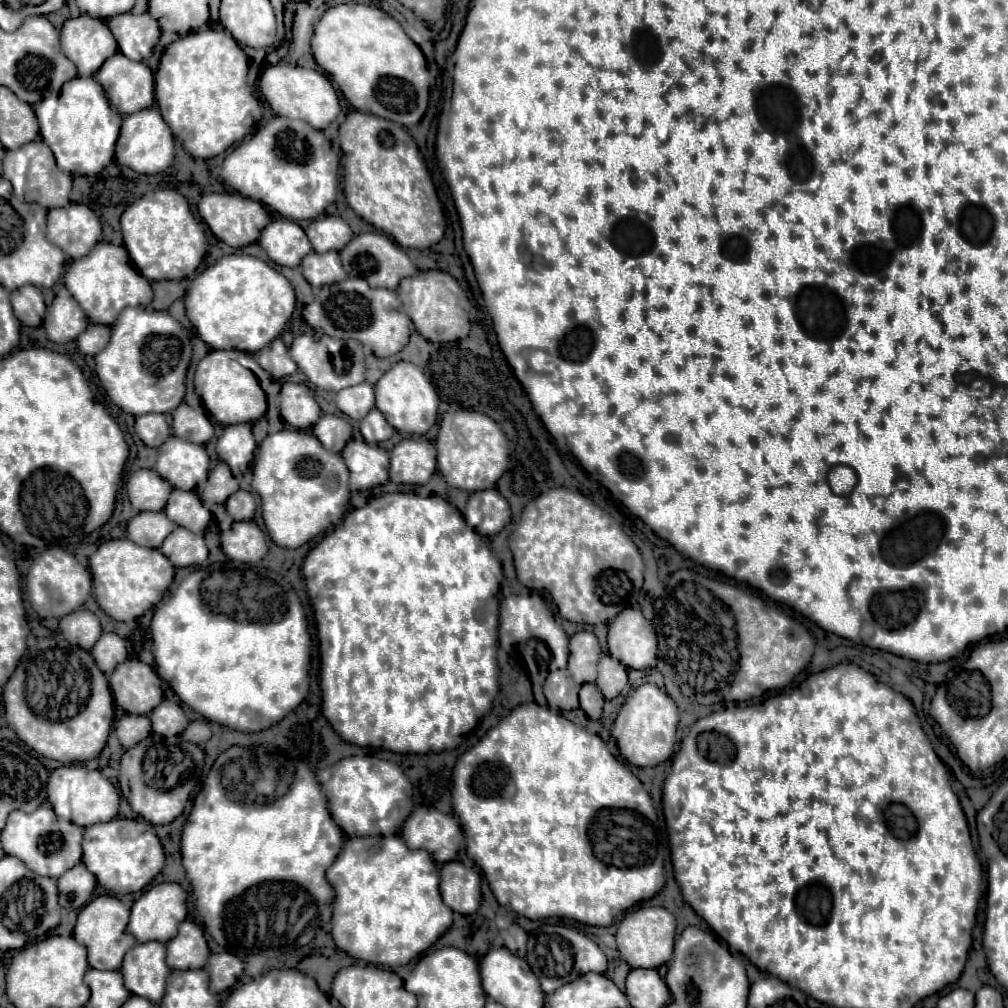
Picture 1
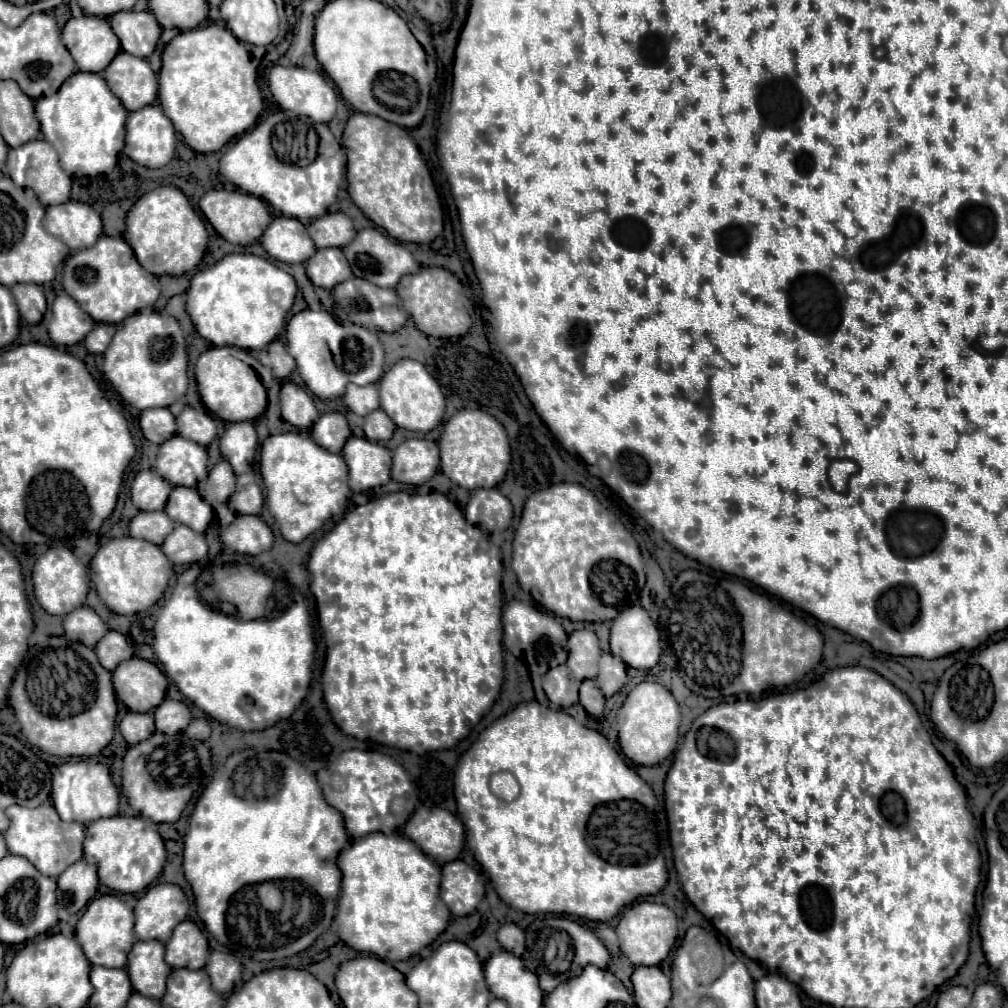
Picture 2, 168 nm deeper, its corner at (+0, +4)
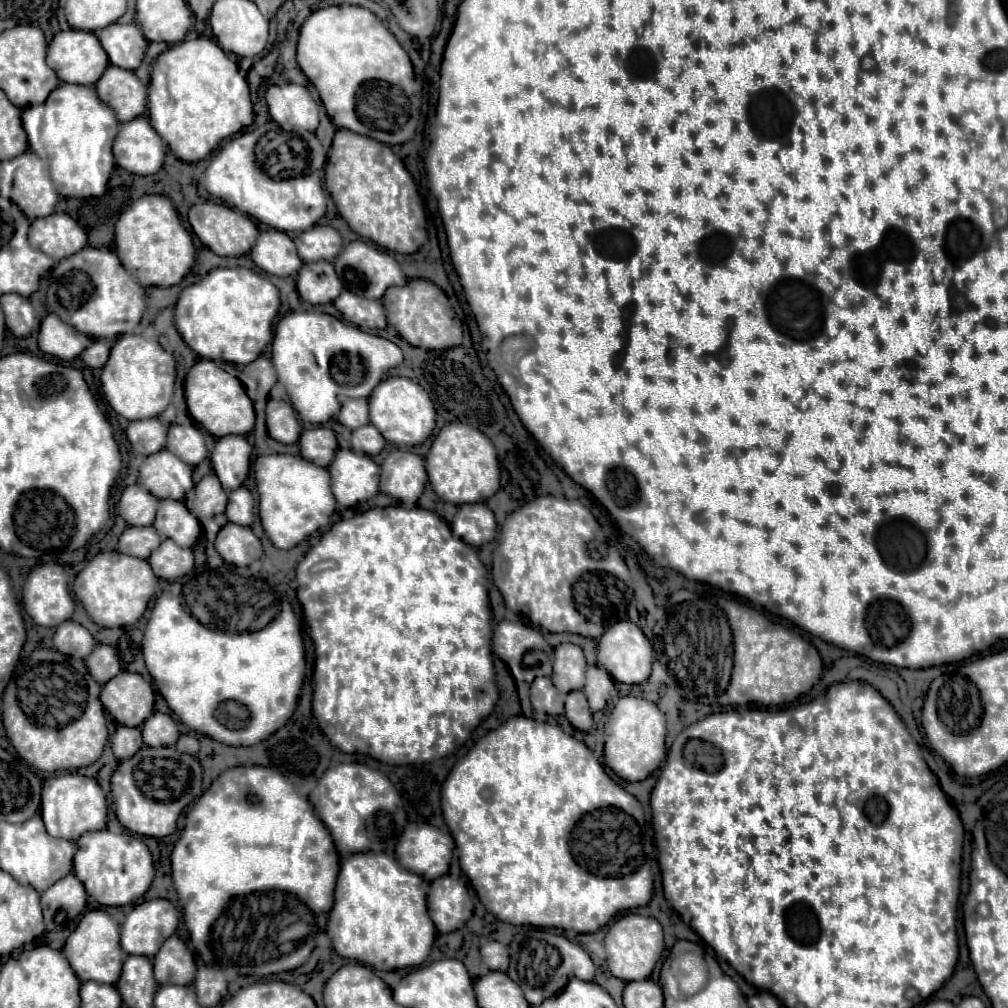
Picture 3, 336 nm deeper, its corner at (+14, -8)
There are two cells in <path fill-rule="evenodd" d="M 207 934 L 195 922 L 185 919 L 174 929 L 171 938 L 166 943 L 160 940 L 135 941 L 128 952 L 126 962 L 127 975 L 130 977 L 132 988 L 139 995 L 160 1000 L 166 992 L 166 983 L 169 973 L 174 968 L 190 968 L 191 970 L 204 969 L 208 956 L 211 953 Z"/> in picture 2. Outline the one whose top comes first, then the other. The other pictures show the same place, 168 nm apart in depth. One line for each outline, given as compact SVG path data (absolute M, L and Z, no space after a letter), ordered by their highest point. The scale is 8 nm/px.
M185 919L166 942L165 962L171 968L204 969L211 953L207 934L195 922Z
M160 940L135 941L128 952L127 975L139 995L160 1000L166 992L171 968L165 962L166 943Z

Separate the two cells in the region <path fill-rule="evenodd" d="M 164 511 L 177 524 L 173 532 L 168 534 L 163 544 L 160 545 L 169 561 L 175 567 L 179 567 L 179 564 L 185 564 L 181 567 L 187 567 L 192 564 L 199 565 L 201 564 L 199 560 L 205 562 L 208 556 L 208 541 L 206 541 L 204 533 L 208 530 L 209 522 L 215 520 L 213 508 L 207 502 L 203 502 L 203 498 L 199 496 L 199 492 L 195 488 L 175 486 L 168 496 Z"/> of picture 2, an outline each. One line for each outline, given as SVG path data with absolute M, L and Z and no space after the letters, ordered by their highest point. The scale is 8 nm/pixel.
M185 486L172 488L164 511L176 524L186 525L198 533L205 533L209 522L215 520L213 508L203 502L199 492Z
M177 524L160 547L175 567L179 564L185 564L181 567L199 565L199 560L205 562L208 556L208 541L204 533L194 532L194 529L183 524Z

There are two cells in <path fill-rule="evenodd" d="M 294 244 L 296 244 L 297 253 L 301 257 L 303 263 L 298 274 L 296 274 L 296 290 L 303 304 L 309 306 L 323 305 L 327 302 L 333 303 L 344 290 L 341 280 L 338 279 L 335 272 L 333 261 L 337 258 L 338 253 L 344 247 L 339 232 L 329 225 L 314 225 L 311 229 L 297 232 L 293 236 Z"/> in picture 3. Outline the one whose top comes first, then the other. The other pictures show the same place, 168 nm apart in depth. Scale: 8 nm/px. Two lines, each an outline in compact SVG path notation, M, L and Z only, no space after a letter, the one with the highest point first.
M316 224L311 229L297 232L293 239L304 263L321 260L333 263L344 247L339 232L329 225Z
M325 260L303 263L296 274L296 290L303 304L309 306L333 303L344 290L334 264Z

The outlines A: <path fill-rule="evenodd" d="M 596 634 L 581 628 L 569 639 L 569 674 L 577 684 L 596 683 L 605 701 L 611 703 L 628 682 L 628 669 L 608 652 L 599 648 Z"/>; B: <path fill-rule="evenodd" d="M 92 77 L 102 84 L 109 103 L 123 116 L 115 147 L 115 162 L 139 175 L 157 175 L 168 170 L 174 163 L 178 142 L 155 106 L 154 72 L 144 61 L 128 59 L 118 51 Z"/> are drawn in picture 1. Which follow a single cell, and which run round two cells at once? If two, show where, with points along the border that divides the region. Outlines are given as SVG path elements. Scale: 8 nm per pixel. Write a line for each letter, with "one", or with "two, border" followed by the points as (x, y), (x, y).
A: two, border (604, 651), (597, 662), (596, 682)
B: two, border (154, 106), (145, 107), (123, 116)

